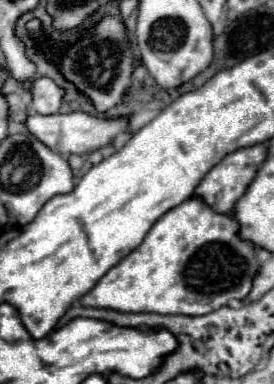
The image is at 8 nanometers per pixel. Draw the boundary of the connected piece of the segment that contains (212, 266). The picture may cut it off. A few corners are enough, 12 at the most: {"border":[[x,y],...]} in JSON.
{"border":[[192,196],[80,298],[200,316],[244,300],[256,246]]}

